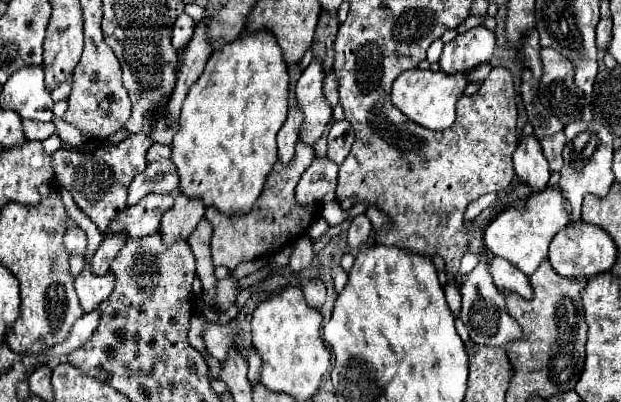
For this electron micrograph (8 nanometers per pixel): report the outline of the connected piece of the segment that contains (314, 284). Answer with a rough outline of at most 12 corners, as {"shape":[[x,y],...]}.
{"shape":[[320,278],[304,286],[310,308],[320,310],[326,300],[326,286]]}

